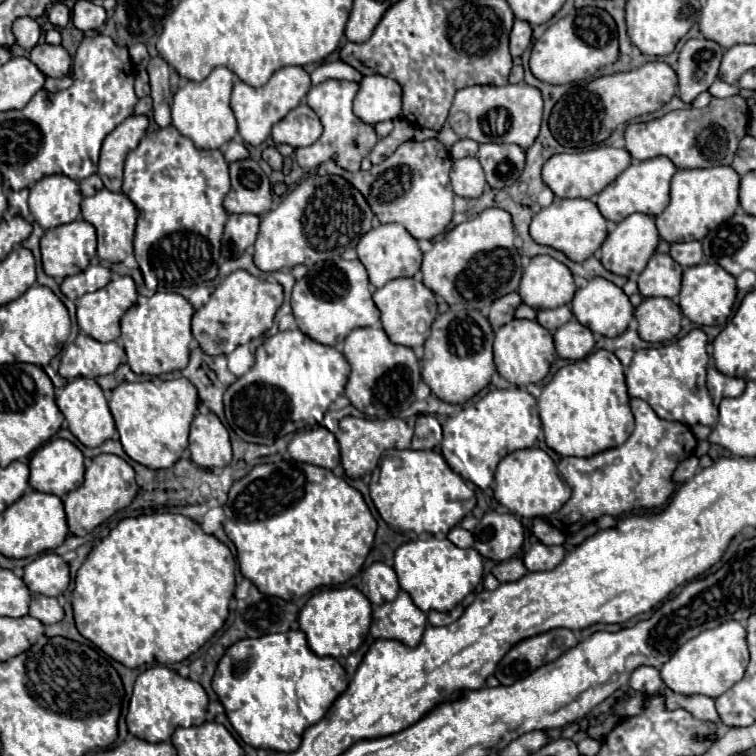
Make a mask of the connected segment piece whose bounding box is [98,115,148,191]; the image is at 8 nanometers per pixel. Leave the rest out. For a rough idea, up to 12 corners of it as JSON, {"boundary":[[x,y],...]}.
{"boundary":[[132,115],[104,139],[98,175],[122,189],[124,159],[146,135],[148,117]]}

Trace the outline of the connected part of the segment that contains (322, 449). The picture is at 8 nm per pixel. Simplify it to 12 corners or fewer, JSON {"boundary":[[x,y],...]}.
{"boundary":[[326,427],[294,435],[294,461],[334,469],[340,463],[336,437]]}

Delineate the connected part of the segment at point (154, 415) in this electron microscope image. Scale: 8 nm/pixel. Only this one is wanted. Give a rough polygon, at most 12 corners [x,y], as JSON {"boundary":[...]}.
{"boundary":[[184,377],[122,381],[110,411],[126,455],[166,469],[188,447]]}

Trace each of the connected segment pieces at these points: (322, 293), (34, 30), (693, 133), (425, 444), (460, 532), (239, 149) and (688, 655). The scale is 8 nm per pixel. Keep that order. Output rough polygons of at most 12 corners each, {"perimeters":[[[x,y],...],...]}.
{"perimeters":[[[318,261],[292,289],[298,327],[340,347],[380,311],[364,265]],[[30,17],[12,25],[16,45],[32,49],[40,39],[40,25]],[[740,95],[626,127],[638,161],[730,165],[746,135]],[[418,415],[412,449],[438,449],[434,415]],[[460,525],[448,533],[456,547],[472,547],[472,533]],[[232,139],[224,149],[228,163],[248,157],[240,139]],[[740,621],[686,641],[660,669],[680,695],[716,699],[748,667]]]}

